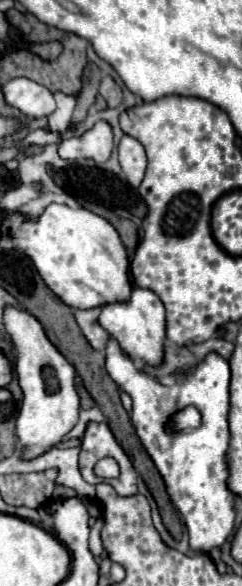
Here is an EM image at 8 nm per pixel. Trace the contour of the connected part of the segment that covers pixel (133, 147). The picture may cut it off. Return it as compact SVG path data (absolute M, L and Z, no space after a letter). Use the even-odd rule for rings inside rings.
M125 134L119 142L119 162L121 162L121 168L123 168L123 174L127 176L129 184L133 188L139 188L141 180L143 180L143 174L145 174L145 166L147 166L147 156L145 156L145 148L143 144Z

